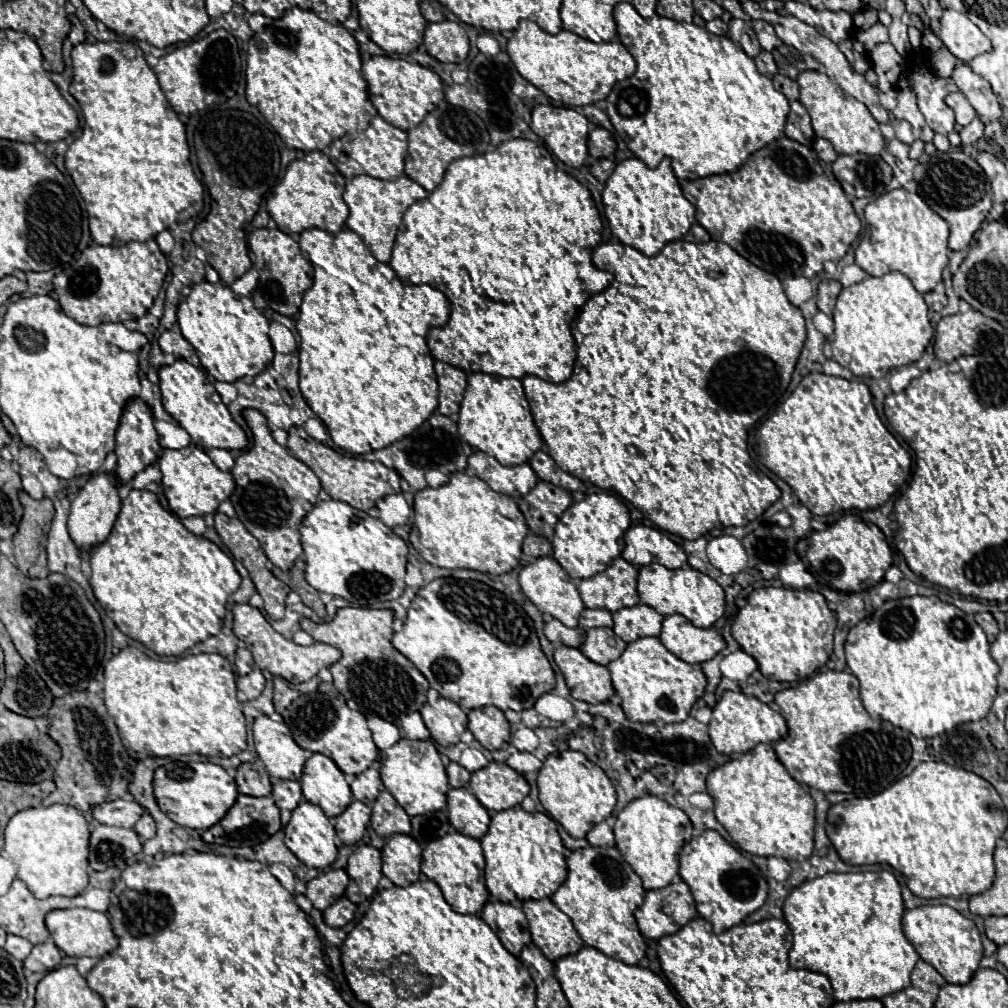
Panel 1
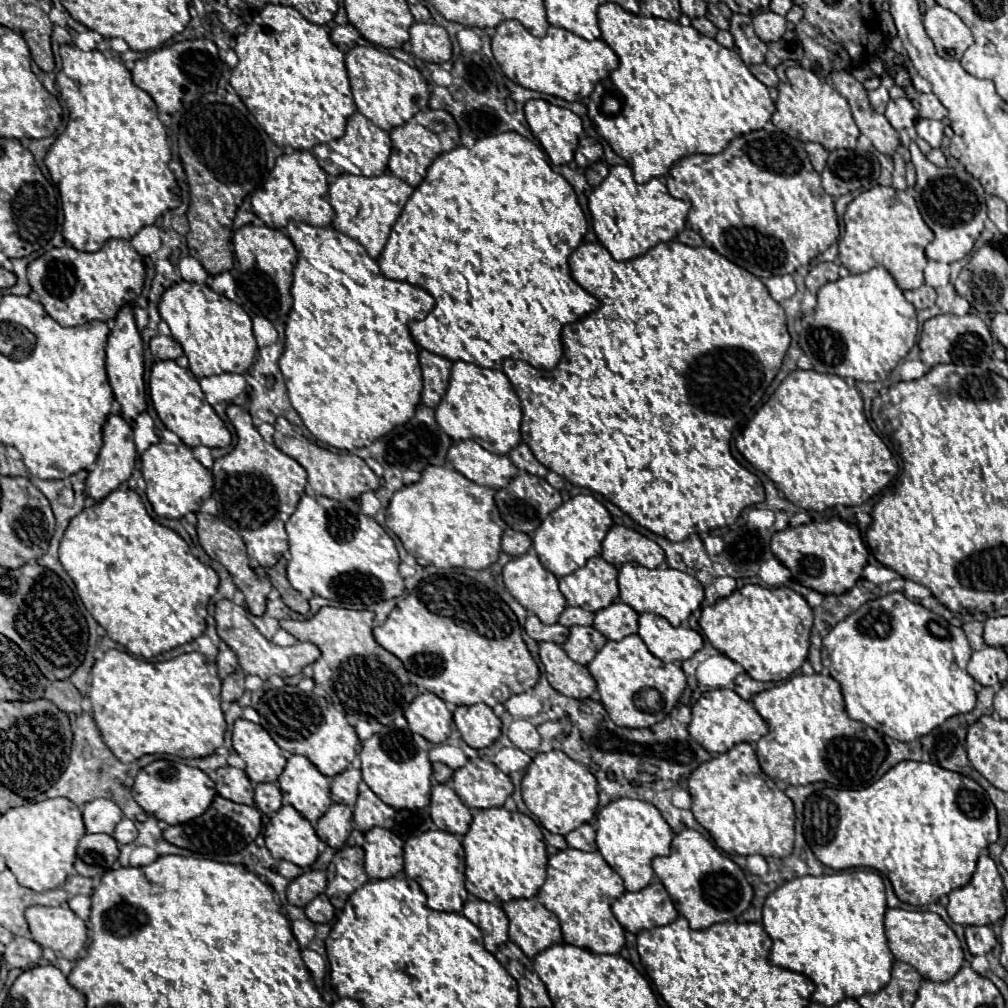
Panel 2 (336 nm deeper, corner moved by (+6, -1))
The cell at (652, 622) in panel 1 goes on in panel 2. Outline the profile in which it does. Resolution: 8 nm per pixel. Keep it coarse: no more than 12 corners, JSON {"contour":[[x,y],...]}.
{"contour":[[621,601],[597,611],[593,627],[611,641],[637,633],[639,613]]}

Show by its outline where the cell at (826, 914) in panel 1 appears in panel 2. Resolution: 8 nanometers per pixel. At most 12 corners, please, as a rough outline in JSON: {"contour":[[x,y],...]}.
{"contour":[[874,870],[805,875],[763,905],[769,961],[811,1001],[877,993],[893,955]]}

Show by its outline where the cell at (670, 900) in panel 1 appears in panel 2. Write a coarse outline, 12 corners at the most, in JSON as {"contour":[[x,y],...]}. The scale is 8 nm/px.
{"contour":[[653,879],[623,893],[611,909],[631,933],[679,917],[667,889]]}

